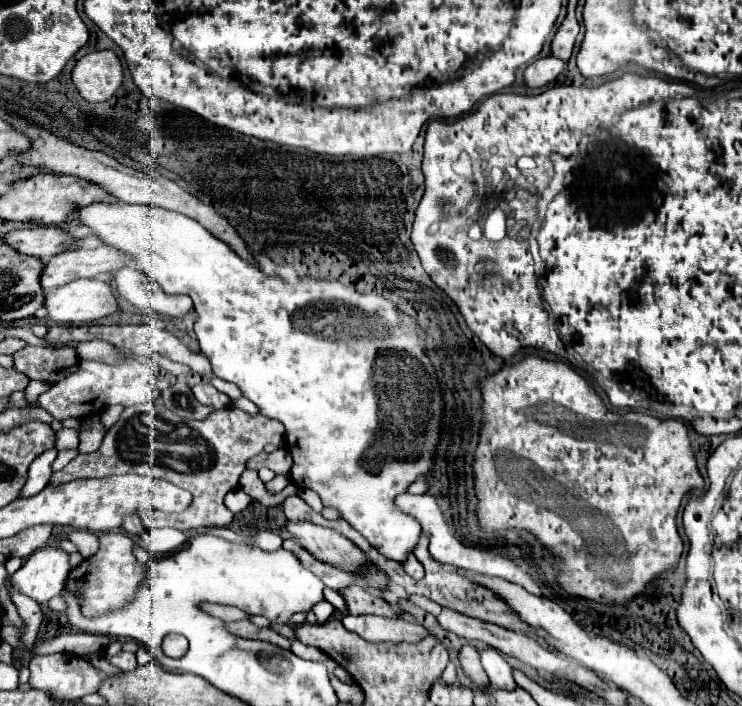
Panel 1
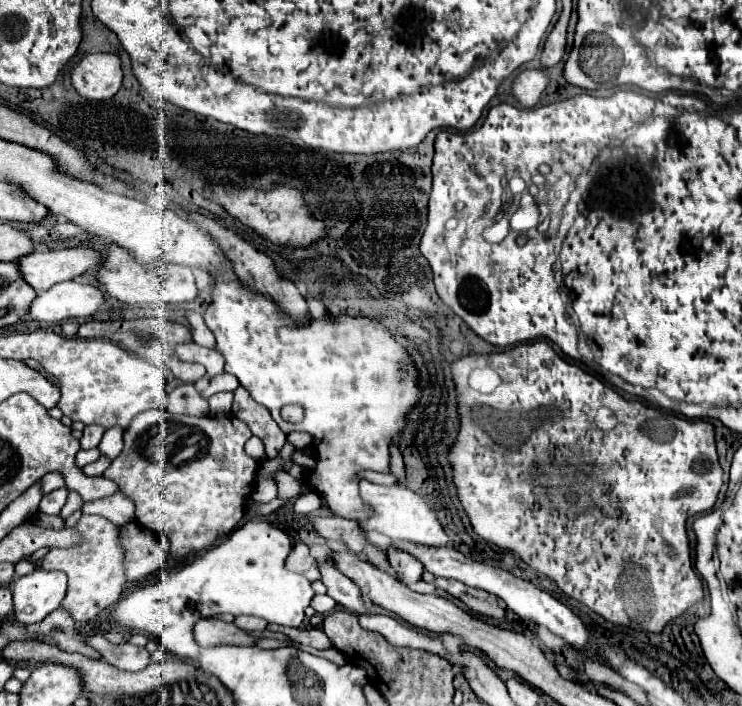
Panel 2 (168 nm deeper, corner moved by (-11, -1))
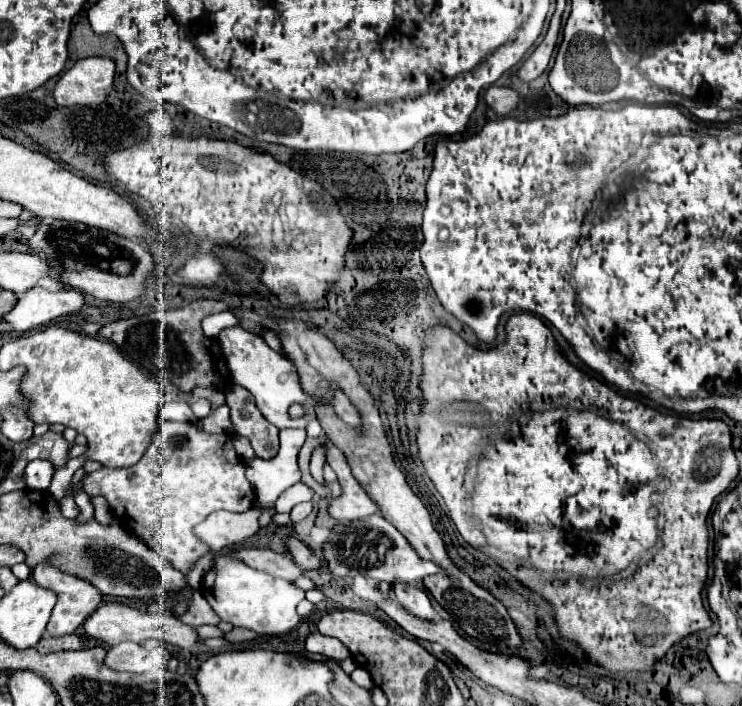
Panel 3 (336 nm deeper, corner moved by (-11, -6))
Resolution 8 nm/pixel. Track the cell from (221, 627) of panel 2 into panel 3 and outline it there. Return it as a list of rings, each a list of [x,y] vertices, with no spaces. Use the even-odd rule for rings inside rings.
[[[115,602],[99,606],[83,622],[83,628],[89,636],[105,642],[107,646],[115,646],[115,644],[121,644],[121,642],[141,644],[143,640],[149,640],[149,638],[155,638],[155,640],[161,640],[161,642],[167,642],[167,644],[173,644],[173,646],[179,646],[179,648],[197,648],[199,646],[199,636],[195,634],[193,626],[187,626],[187,624],[179,622],[177,618],[167,616],[163,612],[149,614],[149,612],[141,612],[137,608],[131,608],[131,606],[125,606],[125,604],[115,604]]]

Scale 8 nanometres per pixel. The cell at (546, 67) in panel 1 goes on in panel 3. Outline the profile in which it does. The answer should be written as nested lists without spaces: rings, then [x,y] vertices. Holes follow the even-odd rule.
[[[489,86],[487,92],[485,92],[485,102],[487,106],[499,114],[499,116],[505,116],[509,114],[517,102],[519,102],[519,94],[511,88],[499,88],[499,86]]]

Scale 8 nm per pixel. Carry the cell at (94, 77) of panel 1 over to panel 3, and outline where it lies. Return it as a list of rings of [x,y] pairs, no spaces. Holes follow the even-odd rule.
[[[111,58],[77,60],[55,84],[53,98],[59,106],[101,104],[113,88],[115,62]]]

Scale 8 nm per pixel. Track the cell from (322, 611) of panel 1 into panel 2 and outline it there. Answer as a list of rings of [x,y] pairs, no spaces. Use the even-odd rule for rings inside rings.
[[[315,595],[313,601],[311,601],[311,607],[313,607],[317,613],[327,615],[327,613],[331,613],[331,611],[337,607],[337,603],[335,603],[331,597],[327,597],[327,595]]]

